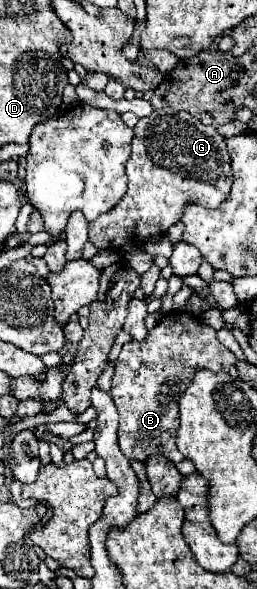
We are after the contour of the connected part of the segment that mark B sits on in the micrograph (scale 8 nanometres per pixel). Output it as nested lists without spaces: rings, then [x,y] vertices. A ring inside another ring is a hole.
[[[176,310],[166,314],[156,326],[148,332],[148,338],[144,342],[128,342],[122,346],[118,354],[116,372],[112,378],[110,396],[114,398],[114,404],[120,414],[118,424],[118,444],[122,454],[128,460],[140,460],[146,462],[150,456],[164,456],[172,462],[182,462],[184,456],[176,448],[176,432],[178,432],[178,398],[186,390],[186,384],[190,384],[194,370],[208,368],[214,372],[228,372],[232,378],[238,378],[236,372],[236,356],[218,342],[216,330],[210,326],[204,326],[198,322],[196,316],[190,316],[188,312]]]

